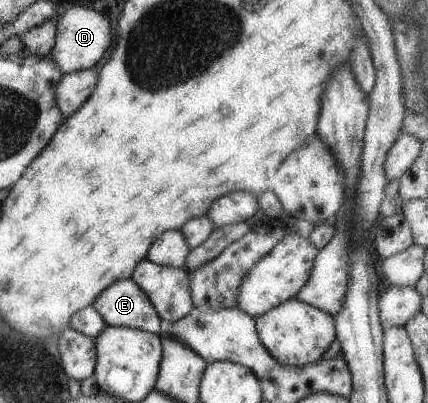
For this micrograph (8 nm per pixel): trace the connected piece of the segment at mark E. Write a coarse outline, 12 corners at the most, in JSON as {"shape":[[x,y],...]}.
{"shape":[[130,278],[91,306],[106,326],[159,333],[159,315]]}

